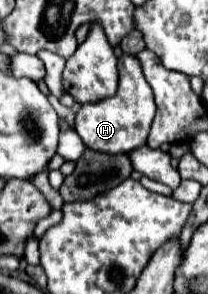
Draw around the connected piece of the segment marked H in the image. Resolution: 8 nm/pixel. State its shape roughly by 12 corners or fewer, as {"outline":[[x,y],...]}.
{"outline":[[119,57],[119,89],[83,105],[75,131],[107,155],[145,145],[155,101],[139,61]]}

